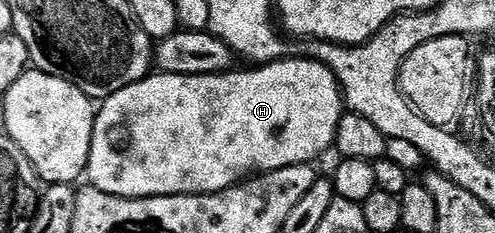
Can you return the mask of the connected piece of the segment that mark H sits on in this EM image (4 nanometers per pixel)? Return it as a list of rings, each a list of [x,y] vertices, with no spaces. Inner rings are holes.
[[[285,57],[275,63],[257,66],[252,71],[233,69],[223,75],[166,75],[149,74],[148,78],[130,85],[126,89],[118,89],[99,104],[96,111],[96,124],[93,127],[93,141],[90,145],[89,161],[86,168],[86,179],[102,193],[117,195],[123,199],[153,199],[159,195],[209,195],[225,191],[226,188],[249,177],[259,176],[266,171],[277,171],[294,165],[315,164],[319,155],[333,150],[336,142],[336,130],[340,124],[340,116],[345,114],[346,104],[340,90],[340,82],[334,77],[332,70],[319,63],[317,59],[303,57],[292,59]]]

